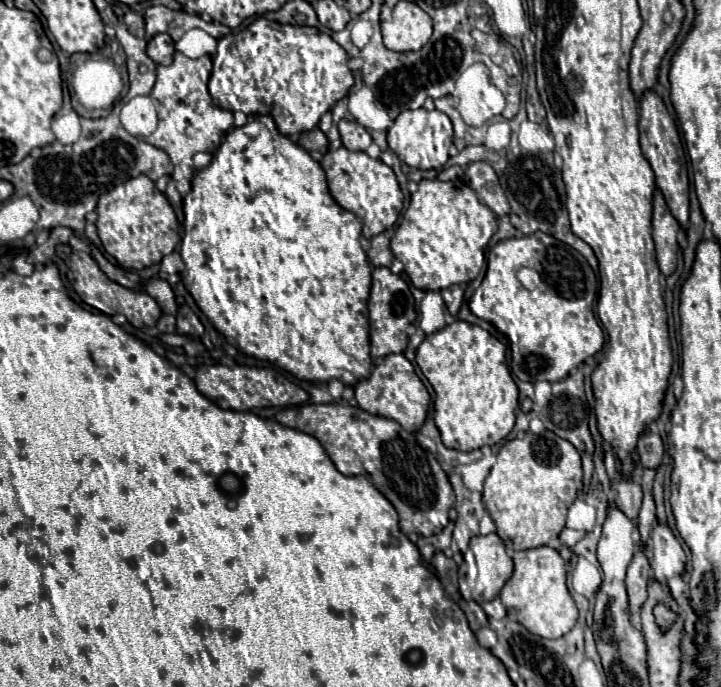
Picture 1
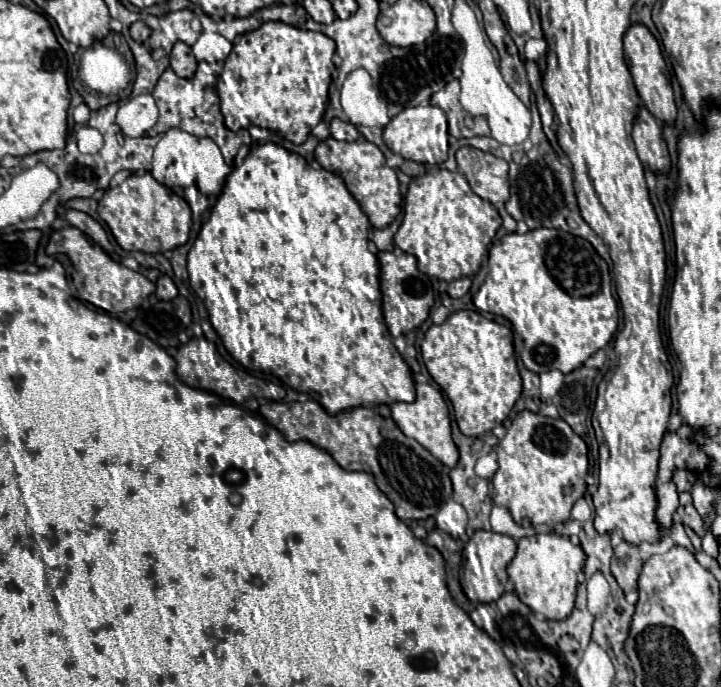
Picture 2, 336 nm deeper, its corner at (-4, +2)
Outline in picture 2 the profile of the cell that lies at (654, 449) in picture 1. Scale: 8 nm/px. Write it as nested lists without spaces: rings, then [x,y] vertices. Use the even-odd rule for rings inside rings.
[[[676,470],[672,482],[676,484],[678,492],[688,492],[688,490],[694,486],[696,478],[698,478],[698,476],[696,476],[694,472],[690,472],[690,470]]]

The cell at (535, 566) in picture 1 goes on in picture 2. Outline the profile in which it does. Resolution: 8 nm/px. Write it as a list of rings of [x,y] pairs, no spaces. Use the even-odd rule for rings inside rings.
[[[534,534],[518,540],[518,552],[508,566],[518,598],[534,612],[548,620],[564,620],[570,616],[576,598],[578,572],[584,568],[584,550],[560,534]]]

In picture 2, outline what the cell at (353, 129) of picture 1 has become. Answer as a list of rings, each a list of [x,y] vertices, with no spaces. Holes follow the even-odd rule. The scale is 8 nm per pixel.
[[[334,118],[330,122],[330,134],[336,138],[336,140],[346,140],[346,142],[354,142],[360,138],[360,132],[356,130],[354,124],[350,122],[342,122],[338,118]]]

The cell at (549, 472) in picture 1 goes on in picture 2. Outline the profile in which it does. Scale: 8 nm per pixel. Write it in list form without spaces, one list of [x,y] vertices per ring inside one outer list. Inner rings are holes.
[[[522,410],[512,420],[506,436],[496,446],[498,452],[498,472],[492,478],[492,500],[496,506],[510,510],[516,524],[548,524],[556,526],[570,518],[570,510],[578,498],[586,492],[584,476],[588,474],[588,448],[586,442],[574,434],[574,430],[562,418],[548,418],[538,412]]]

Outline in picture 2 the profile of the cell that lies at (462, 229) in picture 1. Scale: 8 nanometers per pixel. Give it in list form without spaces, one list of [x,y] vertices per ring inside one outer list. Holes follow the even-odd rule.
[[[436,170],[412,178],[404,198],[404,218],[394,234],[394,244],[402,252],[416,256],[420,272],[452,282],[466,276],[472,278],[480,270],[500,224],[502,218],[498,210],[470,190],[464,174]]]

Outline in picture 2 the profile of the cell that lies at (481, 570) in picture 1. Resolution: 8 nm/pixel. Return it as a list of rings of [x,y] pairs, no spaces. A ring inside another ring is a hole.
[[[476,530],[474,541],[464,548],[461,561],[461,586],[465,595],[473,602],[490,603],[497,600],[504,592],[504,584],[508,582],[506,568],[516,556],[516,540],[506,534]]]

